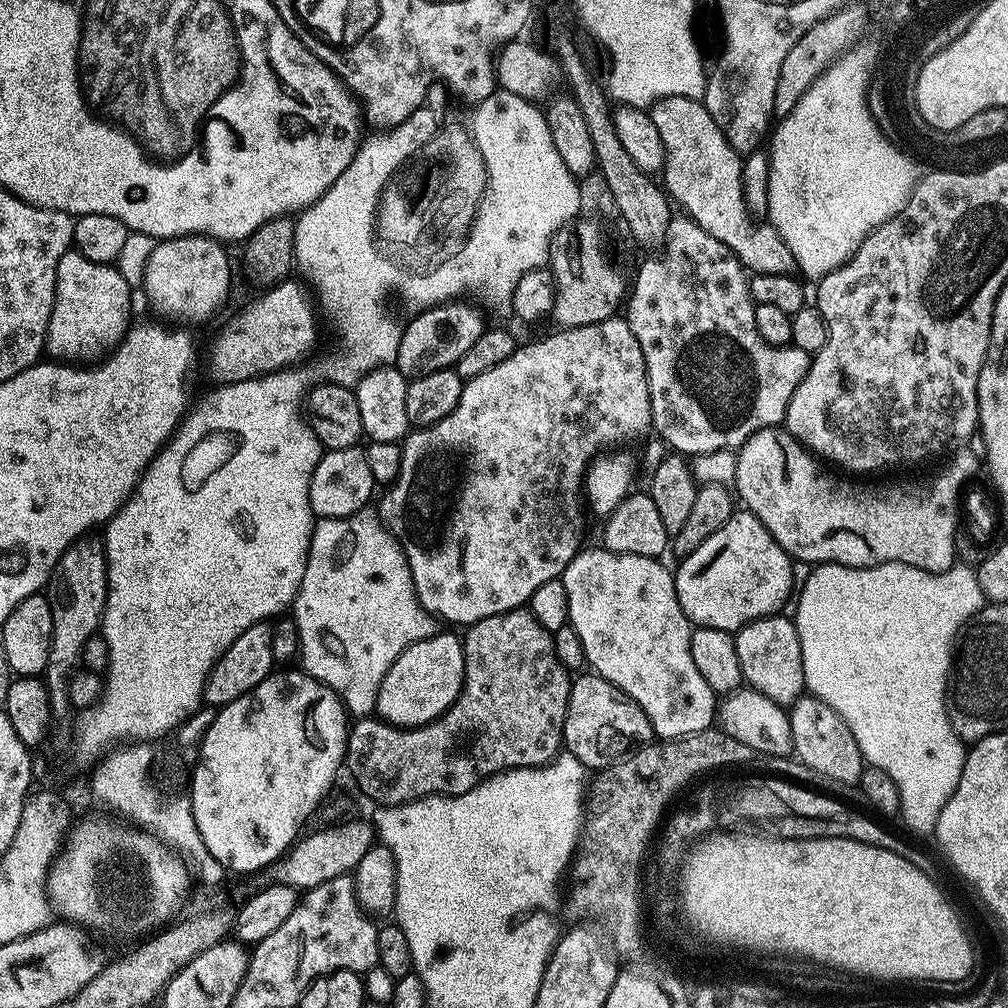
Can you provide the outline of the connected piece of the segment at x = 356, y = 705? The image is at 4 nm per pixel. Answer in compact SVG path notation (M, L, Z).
M365 514L355 516L343 516L342 518L330 518L329 520L317 519L312 529L312 541L308 546L308 561L304 566L304 573L300 582L300 588L296 591L294 601L294 619L296 621L296 635L298 637L298 660L299 667L313 676L318 682L322 683L330 691L336 693L341 704L353 717L368 718L376 711L376 699L378 698L378 686L382 678L386 678L386 670L394 666L398 654L406 650L414 642L425 640L427 636L435 636L438 631L438 624L420 607L416 600L416 591L412 586L412 576L408 573L408 559L399 546L397 537L392 537L384 528L379 528L370 517Z

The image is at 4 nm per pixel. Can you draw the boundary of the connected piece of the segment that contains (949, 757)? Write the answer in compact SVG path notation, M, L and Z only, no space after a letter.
M817 564L799 590L795 600L798 614L794 621L798 630L798 638L802 646L802 666L804 667L804 687L813 696L817 696L826 706L830 706L850 726L850 734L854 734L854 742L858 742L858 750L864 756L865 765L886 770L890 778L894 778L894 786L898 786L900 799L899 819L912 832L935 833L938 818L946 802L958 790L958 778L962 778L962 766L966 755L965 741L950 726L948 707L944 701L944 693L948 691L948 670L952 666L952 643L956 640L958 630L974 614L978 614L986 601L982 594L982 586L978 586L975 567L960 568L953 566L945 572L927 572L905 564L879 564L876 568L851 568L841 564Z

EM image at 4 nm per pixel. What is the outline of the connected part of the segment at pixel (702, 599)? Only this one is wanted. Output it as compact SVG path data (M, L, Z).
M747 510L733 511L732 516L715 534L710 534L698 550L679 561L680 569L675 569L678 602L693 625L701 628L717 628L723 632L737 633L745 624L761 620L764 616L774 616L793 595L791 566L793 557L789 556L779 542L762 526L760 519Z

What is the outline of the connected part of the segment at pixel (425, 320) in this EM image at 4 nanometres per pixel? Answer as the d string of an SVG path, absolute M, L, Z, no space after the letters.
M440 302L423 309L421 316L416 316L408 325L403 325L396 351L394 367L408 380L417 380L426 374L434 374L443 368L452 368L478 342L486 327L486 321L480 317L476 308L464 302Z

